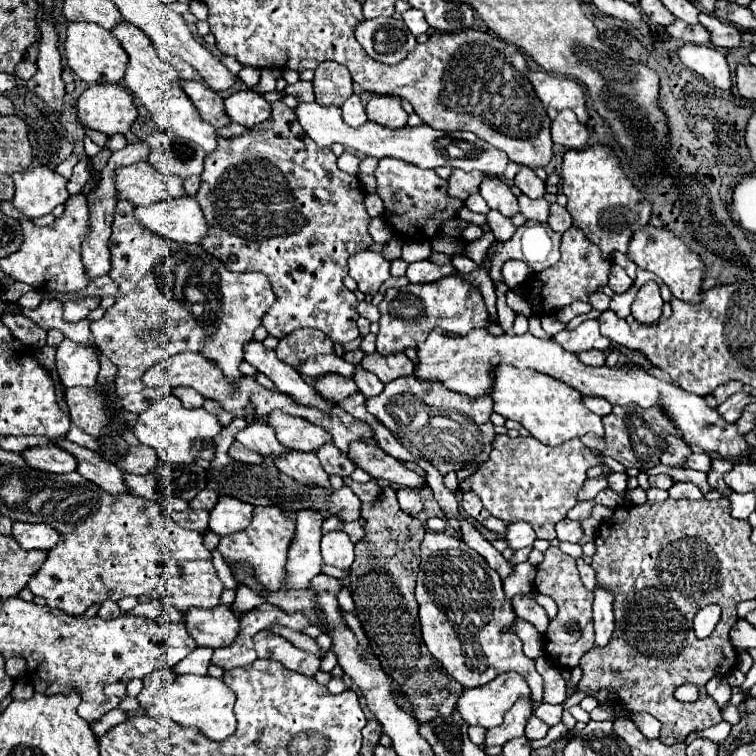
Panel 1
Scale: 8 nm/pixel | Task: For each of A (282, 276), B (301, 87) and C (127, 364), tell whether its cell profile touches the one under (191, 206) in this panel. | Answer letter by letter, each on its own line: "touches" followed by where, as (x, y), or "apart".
A: touches (203, 216)
B: apart
C: touches (156, 232)

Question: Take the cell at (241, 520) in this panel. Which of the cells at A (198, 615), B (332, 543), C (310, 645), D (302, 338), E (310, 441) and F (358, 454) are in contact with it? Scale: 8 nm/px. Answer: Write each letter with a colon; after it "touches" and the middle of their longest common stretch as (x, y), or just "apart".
A: apart
B: apart
C: apart
D: apart
E: apart
F: apart

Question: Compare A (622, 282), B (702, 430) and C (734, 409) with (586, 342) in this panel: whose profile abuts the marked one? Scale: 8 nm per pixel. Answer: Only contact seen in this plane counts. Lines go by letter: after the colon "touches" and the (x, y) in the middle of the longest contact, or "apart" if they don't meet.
A: apart
B: touches (563, 347)
C: apart

